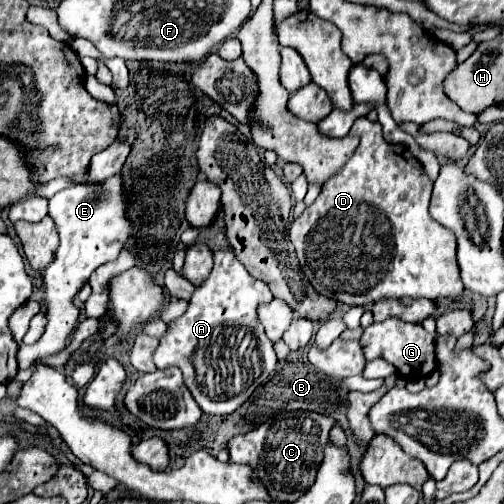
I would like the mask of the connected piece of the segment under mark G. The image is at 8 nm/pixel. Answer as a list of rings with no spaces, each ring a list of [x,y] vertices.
[[[401,318],[375,322],[365,328],[359,342],[363,346],[363,354],[367,360],[385,358],[389,364],[397,368],[398,375],[403,378],[425,377],[435,370],[435,340],[421,324],[409,324],[409,322],[403,322]]]

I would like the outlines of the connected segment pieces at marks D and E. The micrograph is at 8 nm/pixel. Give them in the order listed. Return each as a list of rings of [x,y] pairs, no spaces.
[[[357,118],[349,134],[361,140],[359,148],[341,172],[325,182],[317,200],[307,206],[289,228],[289,240],[295,246],[303,274],[319,294],[349,306],[367,306],[383,298],[393,300],[401,296],[457,300],[463,292],[463,284],[455,258],[455,236],[429,216],[433,184],[421,162],[405,144],[385,142],[381,124],[369,118]]]
[[[121,174],[111,176],[105,184],[81,182],[57,192],[49,200],[49,216],[57,224],[61,242],[53,262],[43,272],[47,326],[35,344],[19,345],[17,359],[20,370],[28,369],[38,357],[57,356],[67,348],[79,318],[79,308],[73,304],[73,298],[101,264],[117,260],[129,240],[129,232],[133,232],[133,224],[129,224],[129,216],[125,216],[125,184],[121,184]]]

